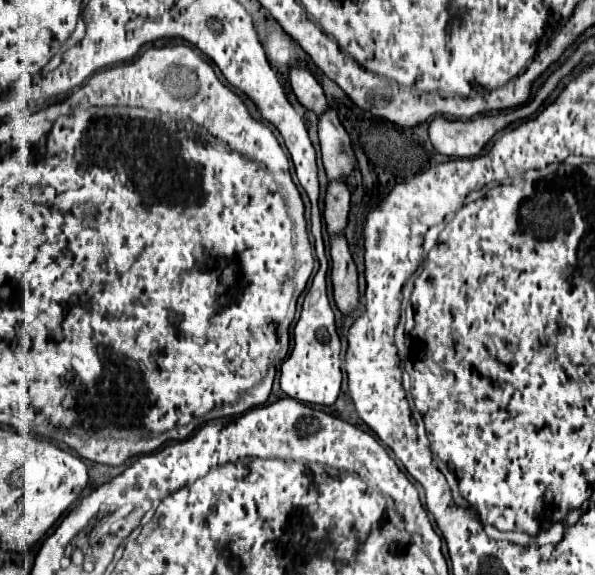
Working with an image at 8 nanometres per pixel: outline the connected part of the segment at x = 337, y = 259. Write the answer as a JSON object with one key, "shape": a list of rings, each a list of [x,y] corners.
{"shape":[[[330,235],[334,299],[342,313],[350,313],[358,303],[358,273],[344,235]]]}

